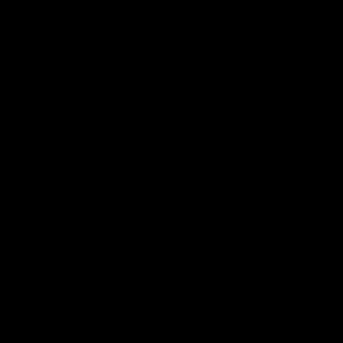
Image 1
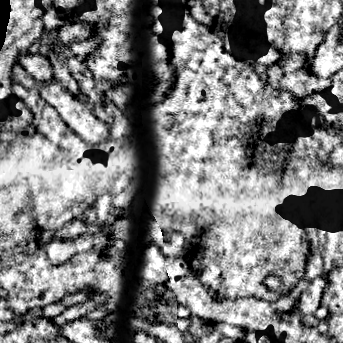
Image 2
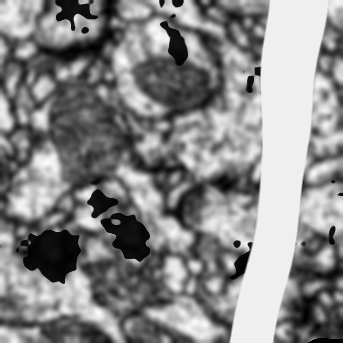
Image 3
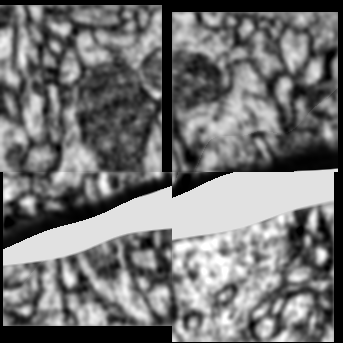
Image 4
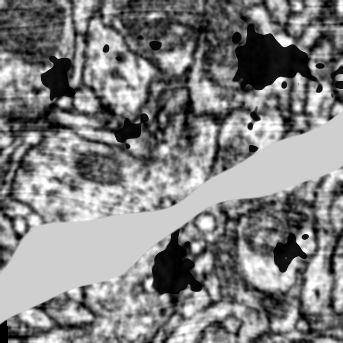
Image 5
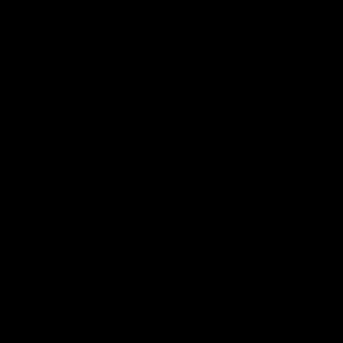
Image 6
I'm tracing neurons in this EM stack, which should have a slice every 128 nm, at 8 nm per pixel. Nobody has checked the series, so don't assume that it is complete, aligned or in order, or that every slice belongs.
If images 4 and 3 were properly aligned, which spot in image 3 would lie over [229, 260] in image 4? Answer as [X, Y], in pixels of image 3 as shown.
[248, 232]

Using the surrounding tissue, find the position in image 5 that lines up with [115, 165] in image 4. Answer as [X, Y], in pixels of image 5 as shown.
[242, 114]

